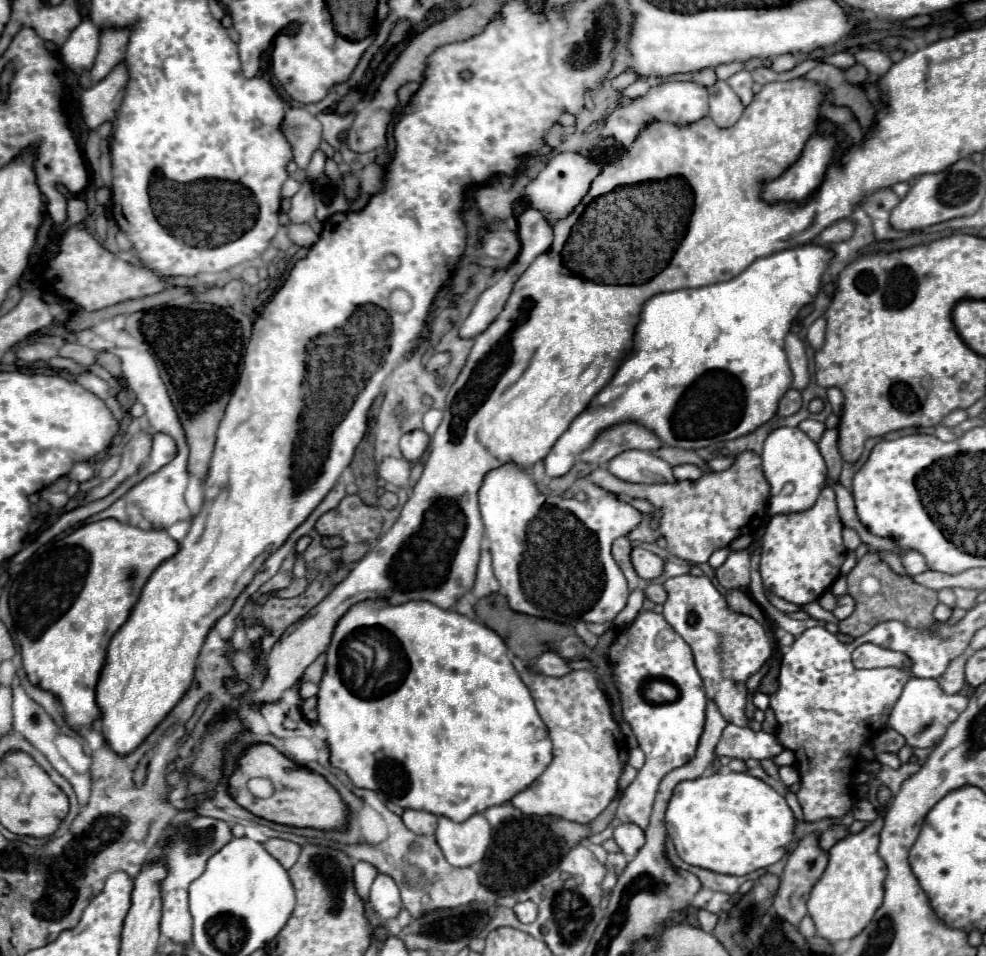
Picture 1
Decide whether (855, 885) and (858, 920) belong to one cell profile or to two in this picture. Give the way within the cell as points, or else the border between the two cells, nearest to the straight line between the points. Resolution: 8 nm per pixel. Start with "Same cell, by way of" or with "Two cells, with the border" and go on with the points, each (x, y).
Same cell, by way of (866, 903)

